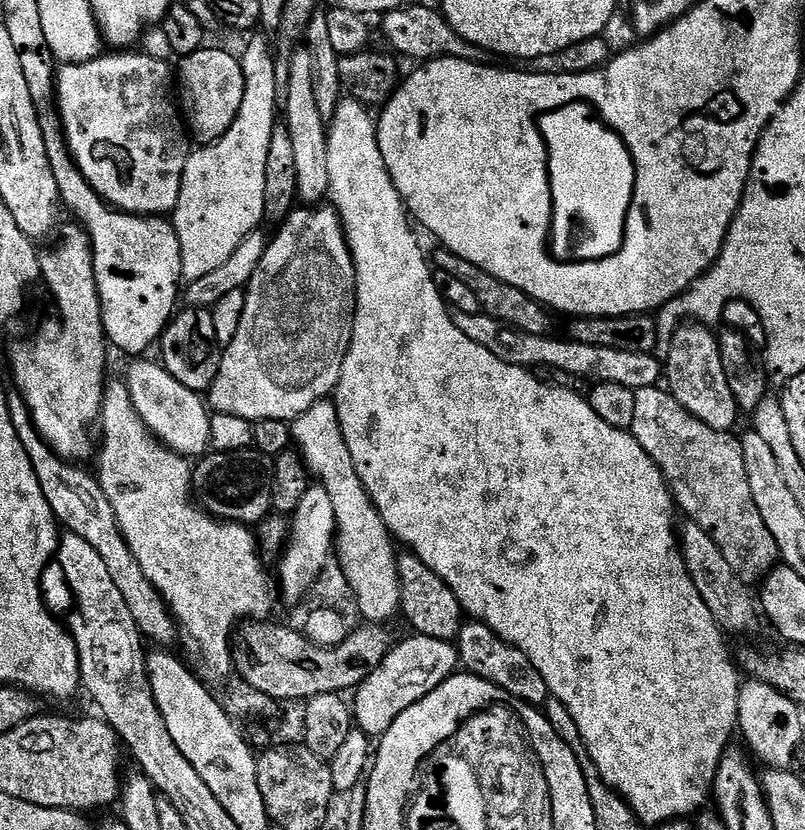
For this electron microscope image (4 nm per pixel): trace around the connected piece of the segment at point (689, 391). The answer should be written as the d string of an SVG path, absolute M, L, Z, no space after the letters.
M688 322L674 331L668 353L664 357L664 378L666 382L668 380L667 389L688 413L694 414L700 421L719 432L734 428L740 412L722 364L719 339L709 327Z

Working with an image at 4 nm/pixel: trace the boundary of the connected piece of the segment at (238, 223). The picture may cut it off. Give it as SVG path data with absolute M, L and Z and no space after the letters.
M256 36L248 44L242 55L243 72L245 74L245 98L241 109L234 118L233 125L226 130L220 140L197 147L186 162L186 170L182 174L182 186L178 194L176 207L170 213L170 223L178 234L178 242L182 250L183 279L191 282L213 273L236 250L242 241L261 227L260 220L265 219L264 203L266 202L266 154L270 150L272 131L278 127L276 120L276 69L278 61L272 57L268 49L268 40L264 36Z

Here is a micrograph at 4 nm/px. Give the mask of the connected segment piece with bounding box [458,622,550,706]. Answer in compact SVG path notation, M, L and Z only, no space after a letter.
M464 622L460 626L458 637L459 663L467 671L481 676L484 680L491 680L501 693L509 692L512 696L524 700L525 705L540 706L544 699L549 699L550 693L542 674L530 662L522 650L518 650L514 645L503 640L502 637L483 622Z

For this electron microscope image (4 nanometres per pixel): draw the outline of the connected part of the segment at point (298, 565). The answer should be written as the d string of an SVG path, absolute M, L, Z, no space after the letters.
M309 485L292 514L285 554L280 562L280 580L288 595L305 595L309 591L331 557L336 531L337 522L328 492L322 485Z

